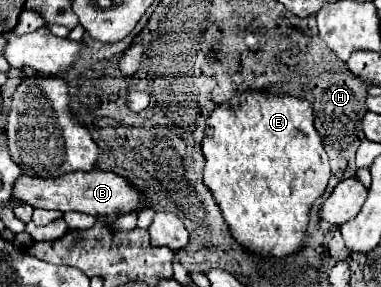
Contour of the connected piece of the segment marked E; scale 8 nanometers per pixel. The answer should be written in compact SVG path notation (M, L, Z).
M238 93L214 109L202 141L206 157L204 185L218 203L224 223L244 251L256 257L288 257L304 247L312 203L324 195L330 165L322 137L314 127L312 105L296 97L266 97L264 93Z

